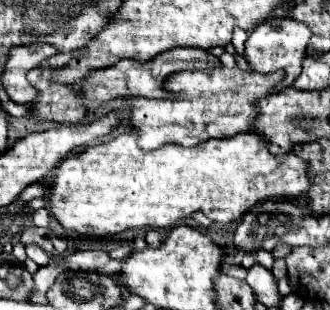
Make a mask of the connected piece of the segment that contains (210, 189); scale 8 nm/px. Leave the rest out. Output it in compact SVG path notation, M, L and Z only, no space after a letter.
M122 122L120 128L108 134L102 144L88 147L78 155L69 154L54 170L52 176L48 174L36 183L50 187L50 196L46 204L50 214L54 214L67 231L80 236L114 236L130 228L172 228L180 218L188 218L196 210L204 212L214 222L228 224L240 222L242 216L258 202L274 198L298 198L306 194L306 190L310 190L312 176L302 170L284 166L282 156L272 154L268 146L270 144L266 138L262 138L256 132L248 132L244 136L234 136L228 140L210 140L192 148L166 144L158 150L144 152L138 146L138 130Z

